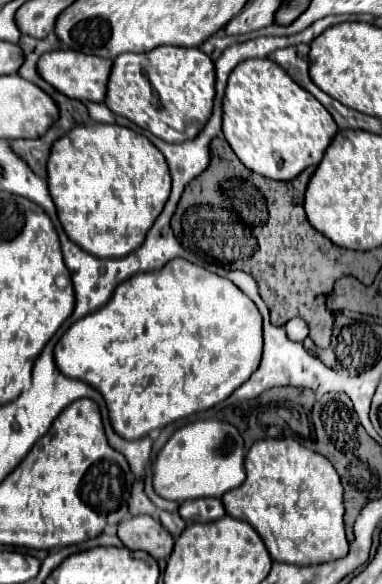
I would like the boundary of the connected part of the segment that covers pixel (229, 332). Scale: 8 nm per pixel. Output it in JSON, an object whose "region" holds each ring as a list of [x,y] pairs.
{"region":[[[173,258],[171,262],[167,262],[167,266],[159,268],[159,270],[151,270],[151,272],[139,272],[135,276],[131,276],[127,282],[121,282],[117,288],[115,288],[115,294],[109,298],[109,302],[83,316],[81,320],[77,320],[61,338],[59,342],[55,344],[55,350],[53,350],[53,358],[55,358],[55,364],[57,364],[57,370],[67,376],[67,378],[75,378],[75,380],[81,380],[89,386],[93,386],[95,390],[101,392],[105,404],[107,404],[107,410],[109,410],[109,420],[111,420],[111,426],[113,430],[125,438],[125,440],[137,440],[137,438],[143,438],[147,436],[151,430],[157,430],[157,428],[165,428],[167,424],[179,420],[179,418],[187,418],[195,412],[203,412],[203,410],[209,410],[213,408],[215,404],[223,402],[235,388],[239,388],[253,372],[255,368],[259,366],[259,360],[261,360],[261,350],[263,350],[263,326],[261,326],[261,314],[259,310],[255,308],[255,304],[227,278],[221,278],[201,266],[195,266],[191,264],[189,260],[183,260],[183,258]]]}

